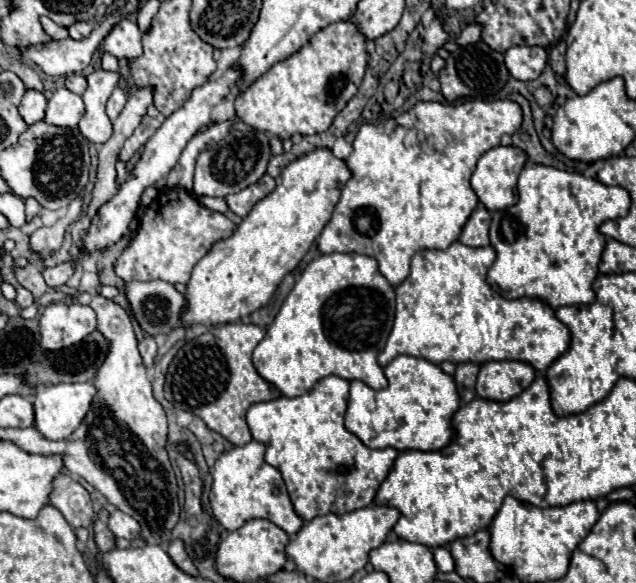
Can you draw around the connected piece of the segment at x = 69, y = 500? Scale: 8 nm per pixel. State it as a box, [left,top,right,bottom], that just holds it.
[48,472,94,528]

